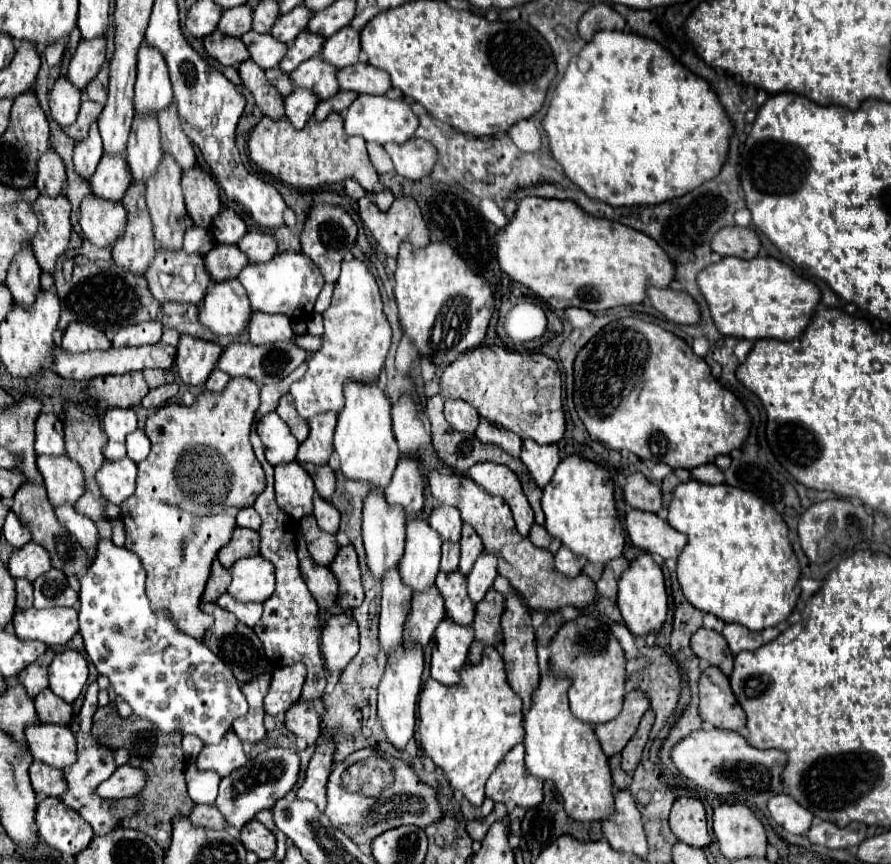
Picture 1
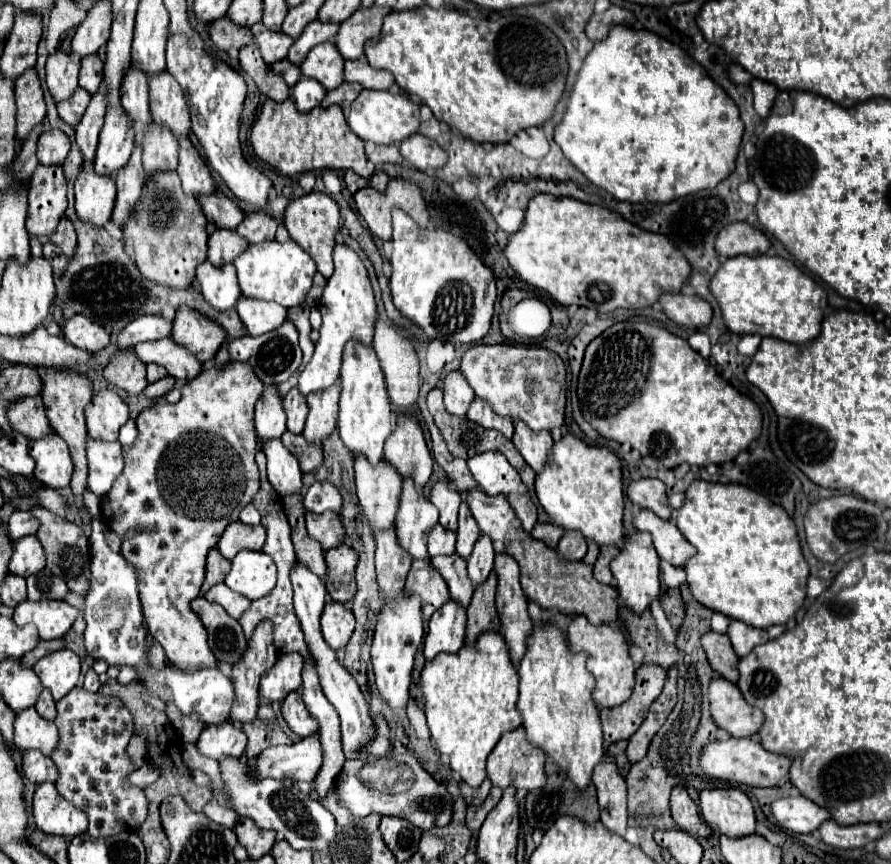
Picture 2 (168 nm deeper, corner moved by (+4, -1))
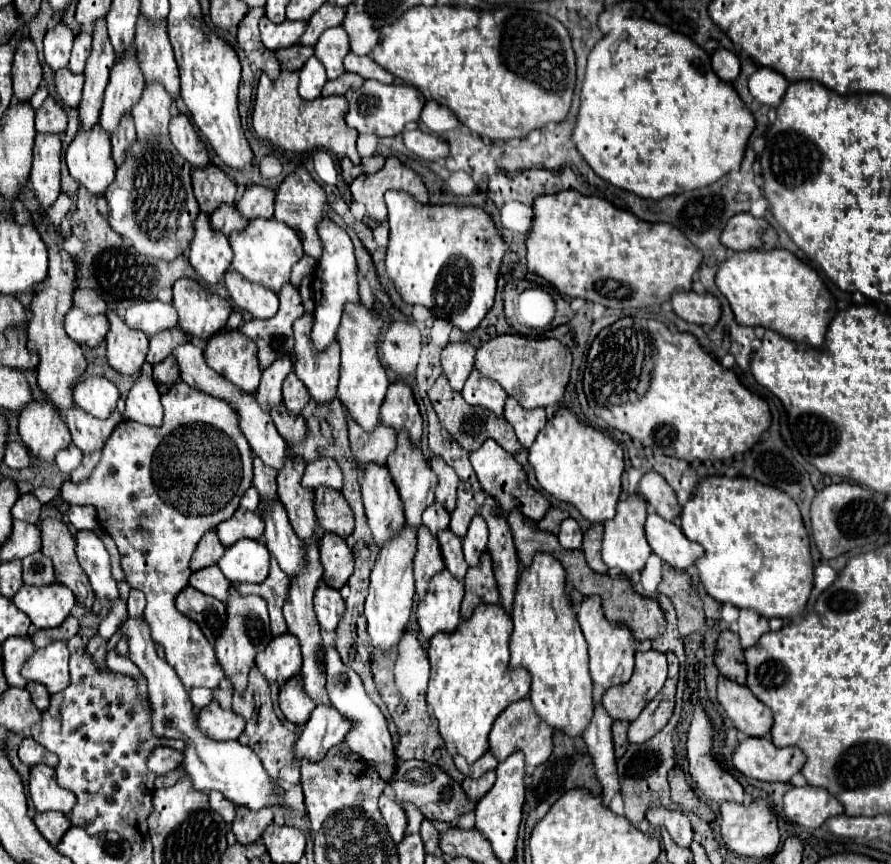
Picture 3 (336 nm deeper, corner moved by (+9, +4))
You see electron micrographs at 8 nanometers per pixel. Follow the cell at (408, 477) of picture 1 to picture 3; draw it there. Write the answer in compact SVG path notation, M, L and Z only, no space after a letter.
M394 381L382 401L380 421L396 431L406 429L416 443L422 435L422 415L414 401L414 393L402 381Z

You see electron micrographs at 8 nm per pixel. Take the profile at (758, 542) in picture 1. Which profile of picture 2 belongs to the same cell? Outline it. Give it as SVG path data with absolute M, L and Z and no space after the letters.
M695 480L685 492L683 506L677 510L675 526L697 550L683 568L687 572L689 590L699 604L753 628L785 624L791 616L795 616L805 600L809 566L801 554L795 524L781 506L769 502L769 498L743 484L713 484Z

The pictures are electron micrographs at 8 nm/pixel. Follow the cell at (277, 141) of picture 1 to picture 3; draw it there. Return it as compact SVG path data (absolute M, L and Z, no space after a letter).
M282 71L278 81L270 81L266 75L260 77L252 111L252 125L260 139L268 139L282 151L312 153L316 149L324 149L338 157L350 157L354 165L360 165L360 155L356 151L358 131L344 123L346 113L348 101L342 95L316 97L314 101L306 101L298 95L298 73Z

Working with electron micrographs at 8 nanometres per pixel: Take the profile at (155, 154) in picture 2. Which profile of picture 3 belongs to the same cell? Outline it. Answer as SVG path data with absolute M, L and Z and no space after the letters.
M162 85L144 87L142 101L138 101L138 105L134 105L132 111L140 141L148 139L150 135L168 133L170 105L172 105L172 97L166 93L166 89L162 89Z

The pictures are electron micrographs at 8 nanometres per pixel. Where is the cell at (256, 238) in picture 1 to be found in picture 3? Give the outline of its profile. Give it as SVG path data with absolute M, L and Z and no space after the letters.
M248 185L242 199L236 201L236 207L248 221L256 217L270 219L274 215L274 191L260 185Z

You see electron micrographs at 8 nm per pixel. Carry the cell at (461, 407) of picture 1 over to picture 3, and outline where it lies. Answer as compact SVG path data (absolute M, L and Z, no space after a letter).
M448 343L442 349L442 367L452 389L462 391L466 377L474 367L476 347L470 343Z

